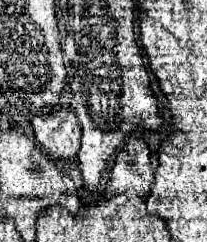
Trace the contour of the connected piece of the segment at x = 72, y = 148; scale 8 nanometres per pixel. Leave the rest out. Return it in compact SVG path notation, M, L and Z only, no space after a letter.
M72 109L52 111L48 115L34 115L32 127L38 143L50 153L50 157L74 161L80 151L82 127Z

